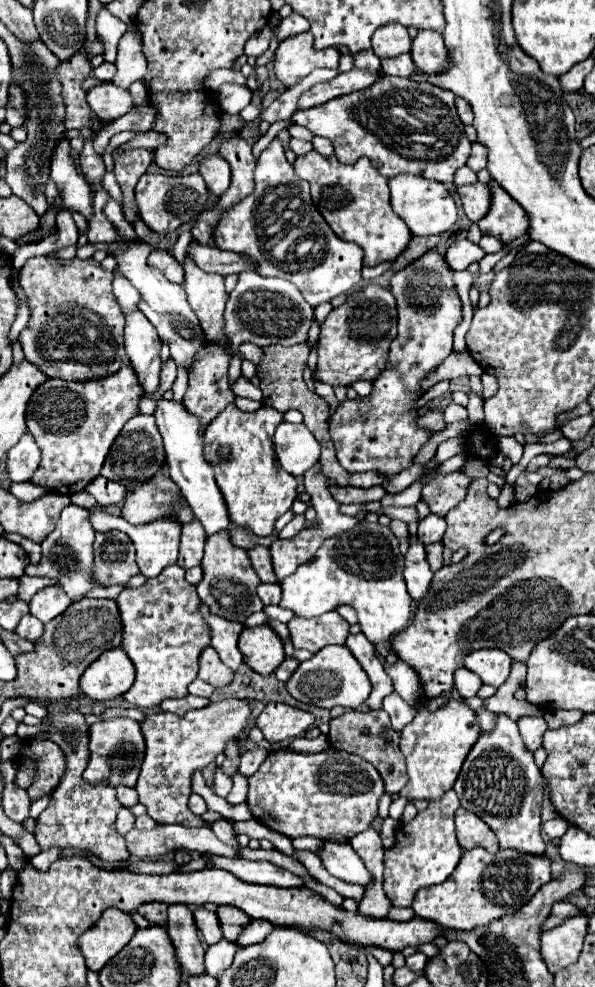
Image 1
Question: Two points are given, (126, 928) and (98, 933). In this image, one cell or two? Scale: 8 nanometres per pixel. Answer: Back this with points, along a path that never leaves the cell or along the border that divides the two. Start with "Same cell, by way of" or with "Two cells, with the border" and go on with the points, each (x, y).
Same cell, by way of (110, 936)

